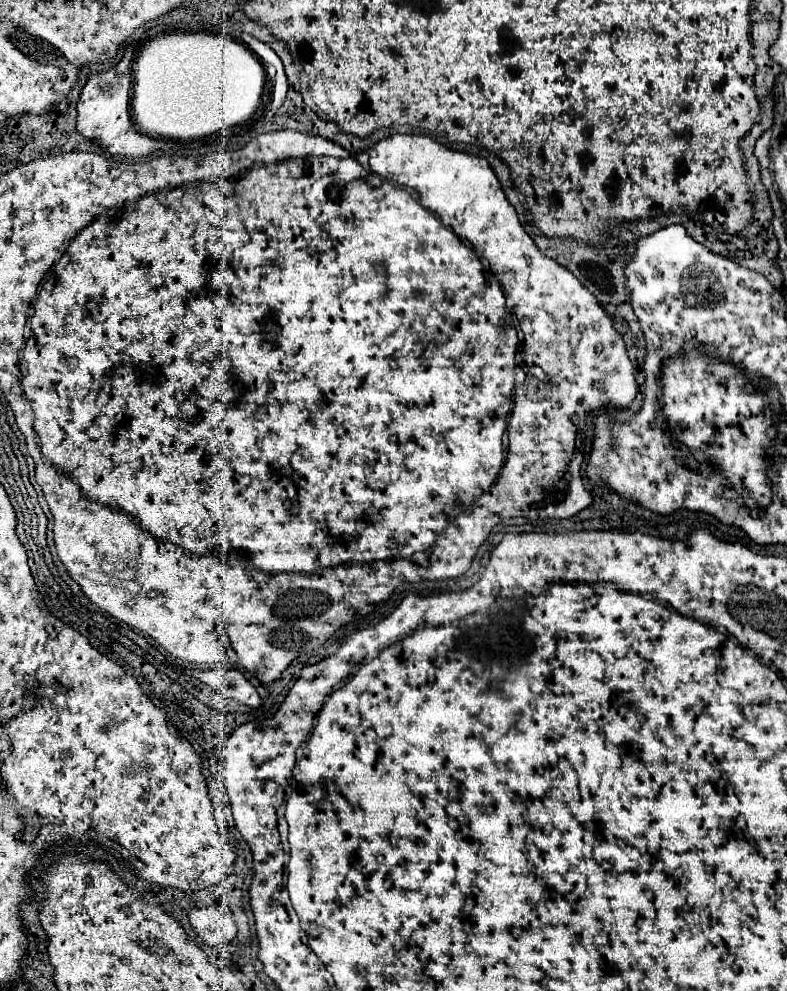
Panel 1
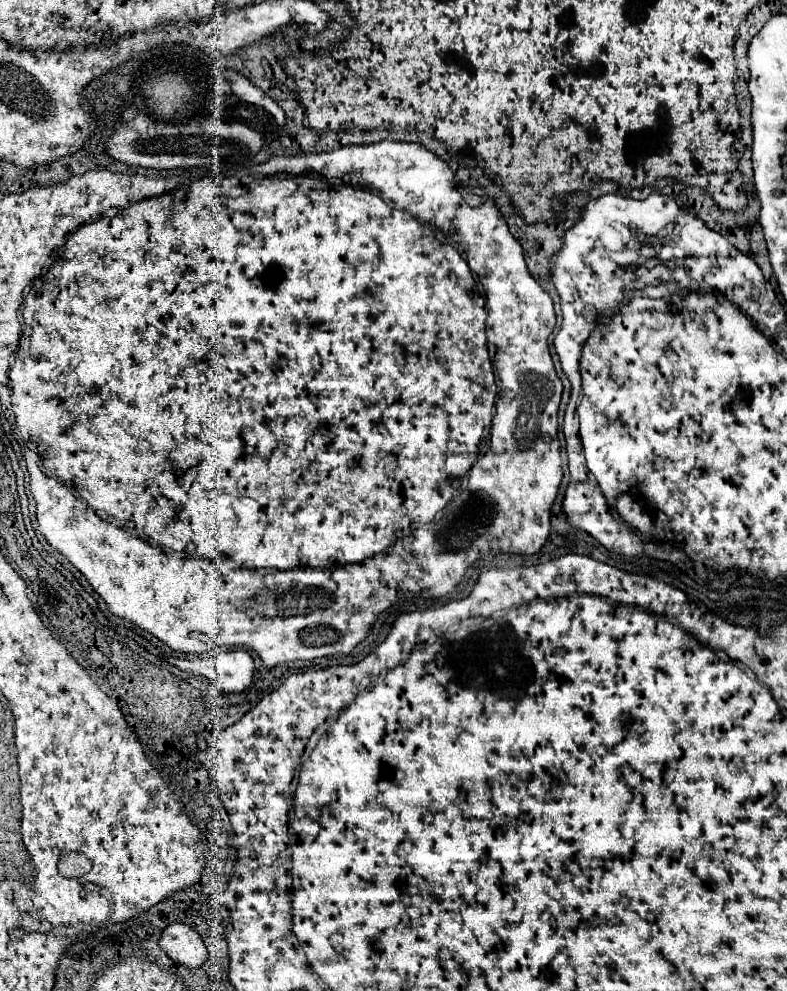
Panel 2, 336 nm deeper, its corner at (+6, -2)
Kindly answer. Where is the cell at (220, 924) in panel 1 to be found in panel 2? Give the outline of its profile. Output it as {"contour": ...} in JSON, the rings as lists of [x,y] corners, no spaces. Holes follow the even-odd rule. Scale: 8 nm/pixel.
{"contour":[[[172,923],[162,931],[160,947],[172,961],[186,967],[200,967],[206,961],[206,947],[196,929],[186,923]]]}

